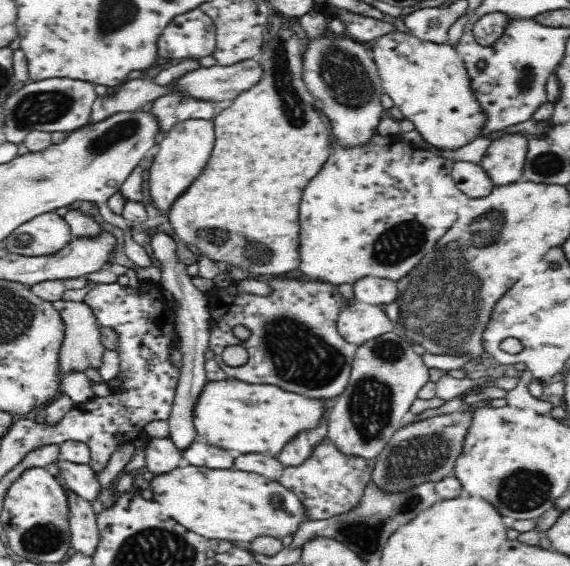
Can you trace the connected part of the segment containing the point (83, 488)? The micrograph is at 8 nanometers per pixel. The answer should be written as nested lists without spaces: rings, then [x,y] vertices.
[[[58,460],[56,465],[64,479],[65,487],[90,503],[98,500],[101,484],[98,475],[89,464]]]

